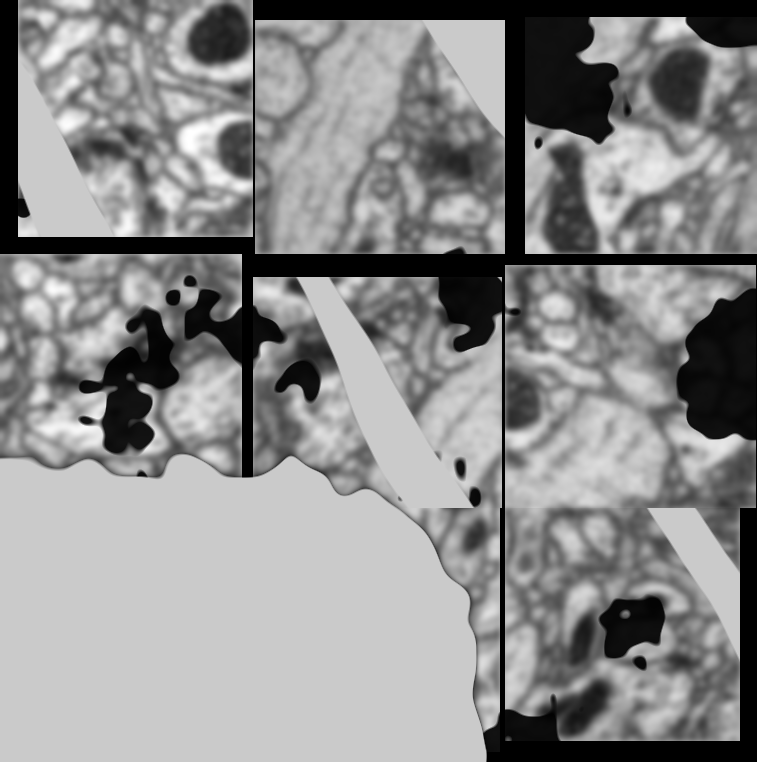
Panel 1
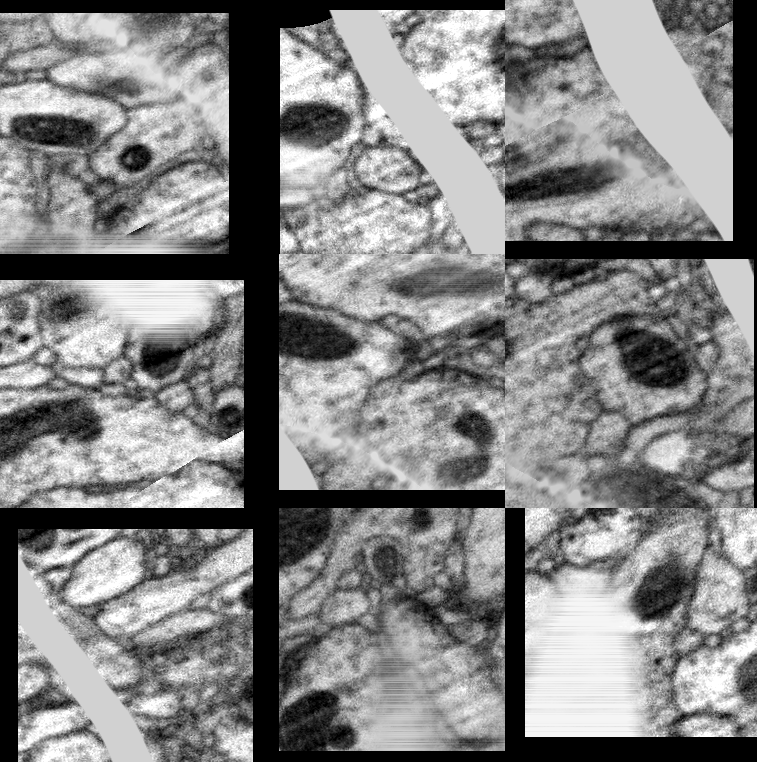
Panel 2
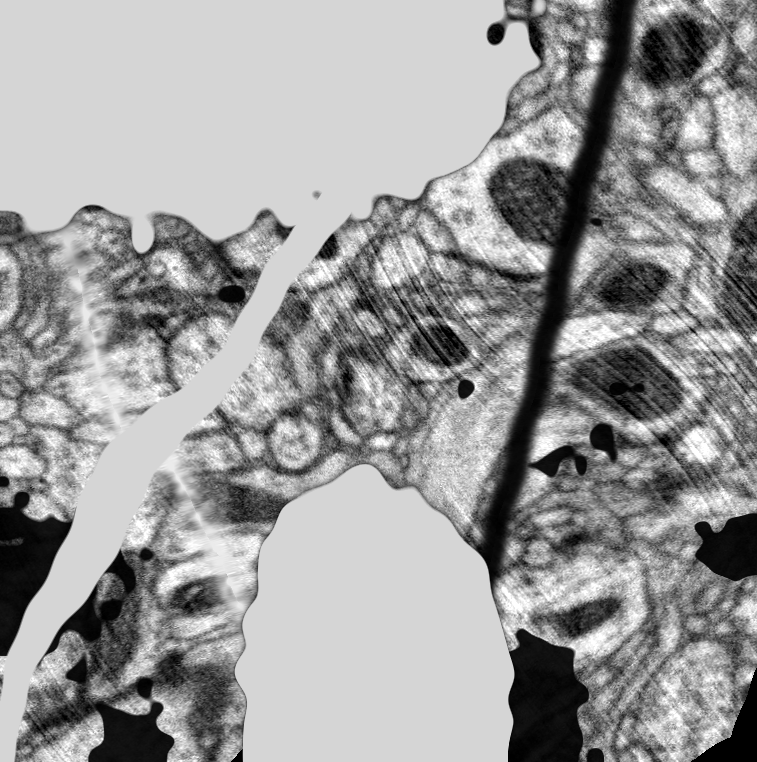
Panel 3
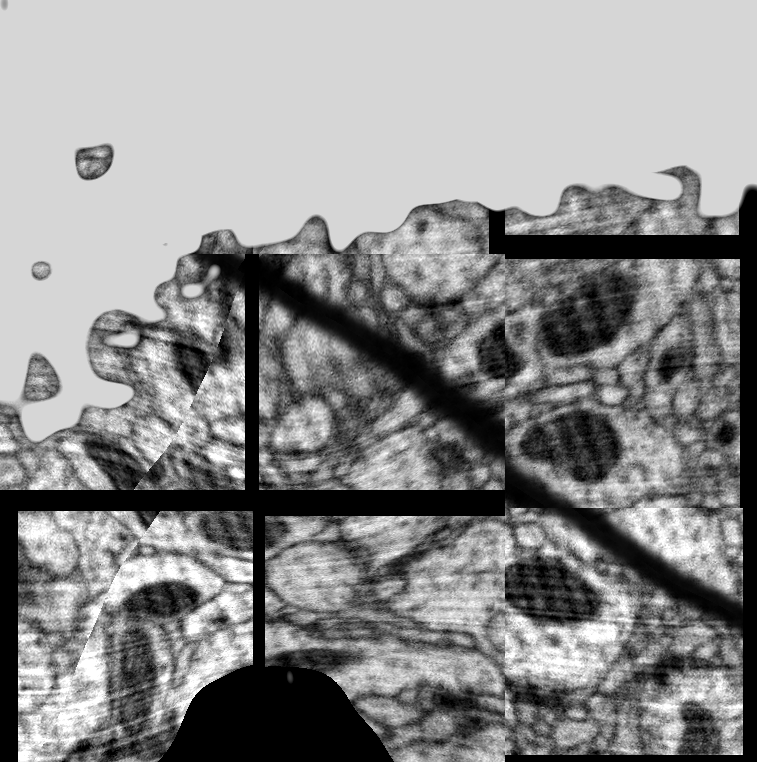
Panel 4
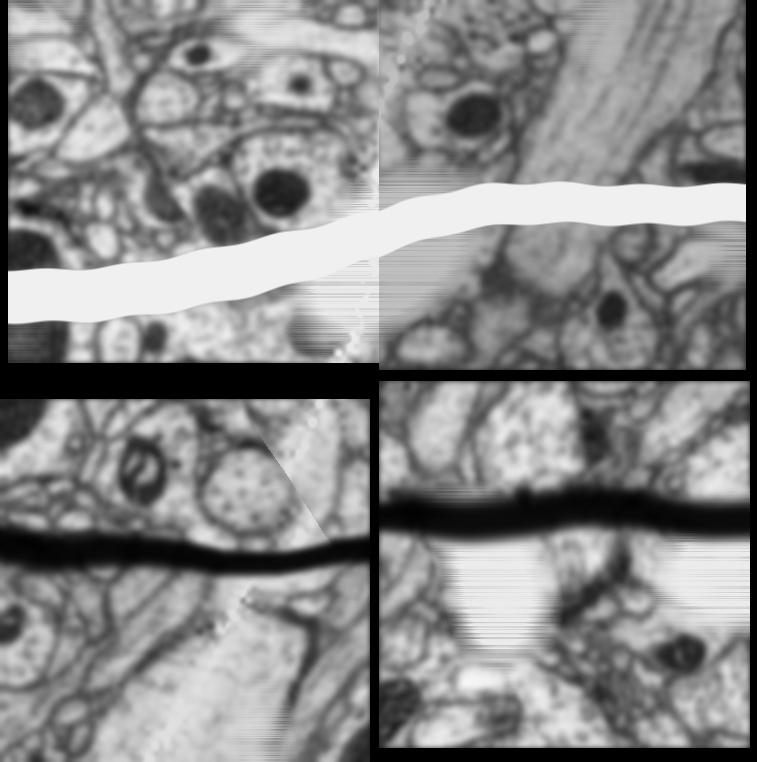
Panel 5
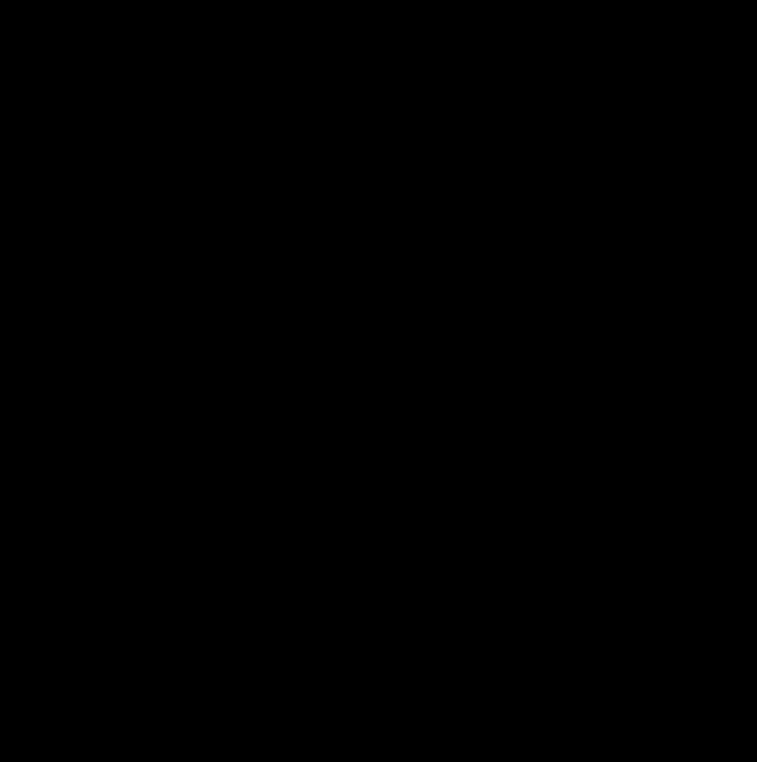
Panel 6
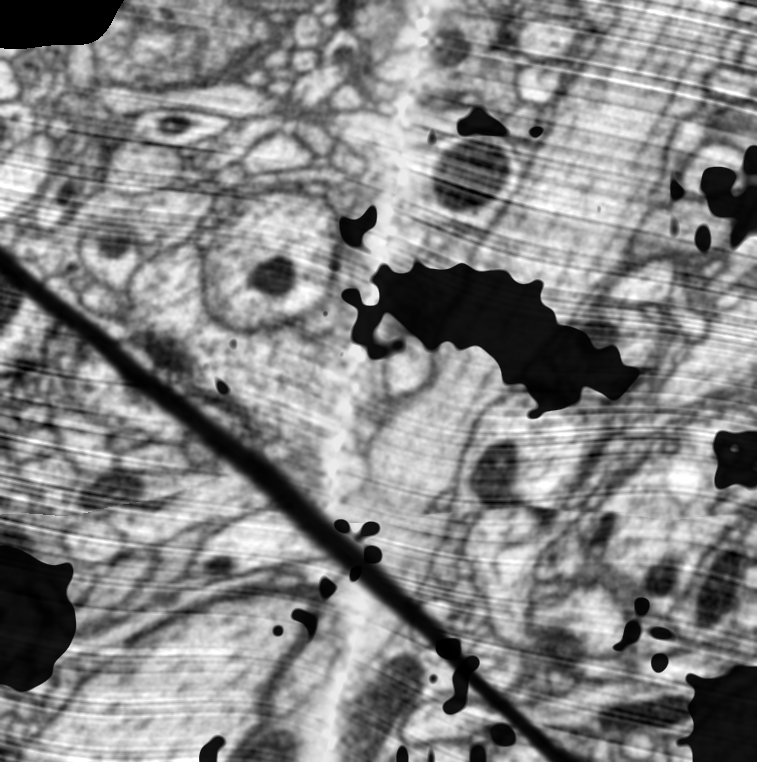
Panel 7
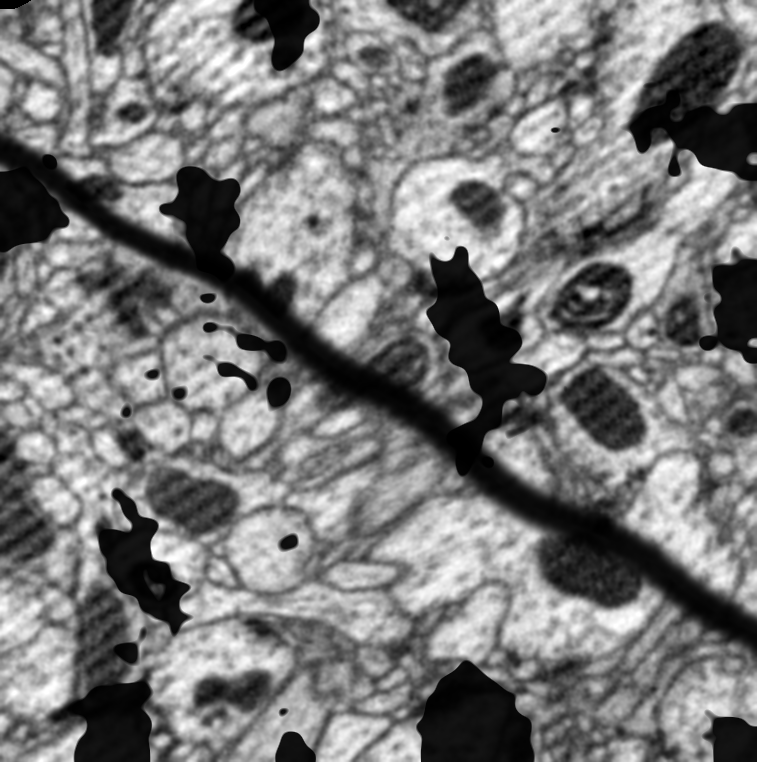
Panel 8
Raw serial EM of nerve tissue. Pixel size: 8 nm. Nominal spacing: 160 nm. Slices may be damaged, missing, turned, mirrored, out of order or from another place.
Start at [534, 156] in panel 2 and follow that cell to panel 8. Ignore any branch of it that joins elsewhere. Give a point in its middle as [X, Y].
[264, 552]

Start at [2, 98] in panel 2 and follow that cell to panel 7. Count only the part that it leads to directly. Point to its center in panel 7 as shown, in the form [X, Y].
[278, 537]

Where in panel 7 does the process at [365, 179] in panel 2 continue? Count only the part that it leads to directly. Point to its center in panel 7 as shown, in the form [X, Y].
[139, 169]

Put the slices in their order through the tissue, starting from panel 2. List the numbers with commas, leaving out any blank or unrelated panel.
2, 4, 8, 3, 1, 7, 5

